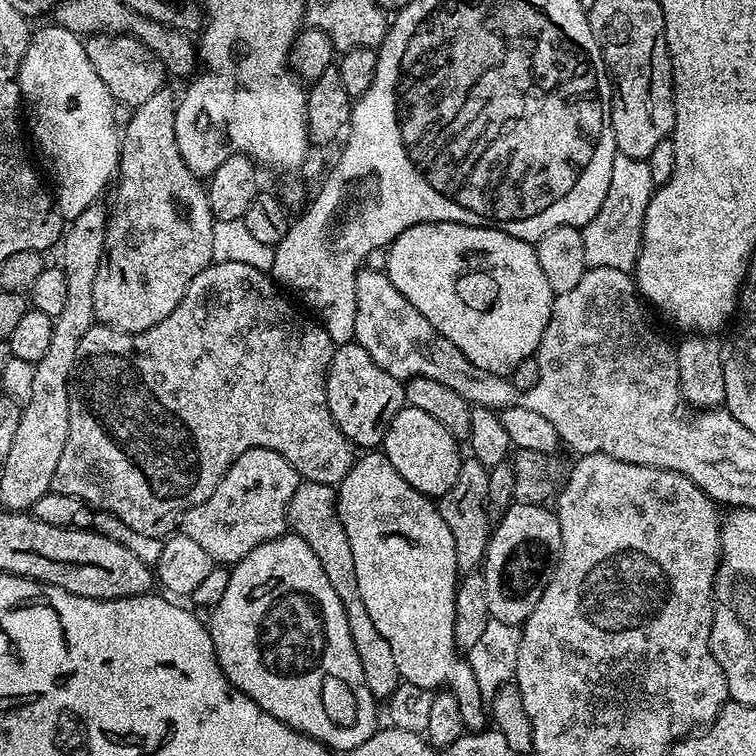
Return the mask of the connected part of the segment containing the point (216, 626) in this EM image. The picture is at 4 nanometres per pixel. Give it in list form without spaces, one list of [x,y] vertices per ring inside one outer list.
[[[285,534],[262,542],[254,546],[254,550],[250,550],[239,562],[231,565],[230,583],[226,586],[226,594],[222,594],[222,602],[218,602],[218,606],[211,609],[210,616],[212,621],[209,619],[206,627],[208,633],[212,635],[212,645],[216,651],[216,660],[220,663],[220,669],[239,692],[246,694],[258,707],[266,710],[266,714],[278,718],[278,722],[290,726],[295,732],[325,744],[336,754],[340,752],[350,754],[358,746],[362,746],[366,738],[376,733],[378,701],[370,694],[370,686],[366,686],[366,674],[362,674],[362,662],[358,658],[358,650],[354,650],[354,638],[350,638],[350,625],[346,623],[346,610],[342,602],[338,602],[338,594],[334,594],[334,586],[330,586],[330,578],[326,578],[326,570],[322,570],[322,562],[318,562],[314,550],[310,550],[310,546],[306,546],[306,542],[302,542],[300,536]]]

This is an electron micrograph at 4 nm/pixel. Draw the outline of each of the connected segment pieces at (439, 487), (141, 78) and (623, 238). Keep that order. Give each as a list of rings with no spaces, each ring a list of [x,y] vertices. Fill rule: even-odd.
[[[405,406],[390,422],[390,426],[384,435],[382,451],[386,458],[390,458],[390,466],[414,486],[423,496],[439,498],[458,482],[462,455],[460,456],[461,445],[445,430],[430,414],[417,408]]]
[[[99,32],[97,36],[90,36],[84,40],[86,54],[90,54],[90,63],[94,70],[98,70],[98,78],[106,82],[106,90],[110,90],[113,100],[135,106],[146,102],[153,94],[158,94],[158,90],[165,87],[166,69],[164,63],[153,54],[153,52],[141,40],[135,40],[133,36],[116,36],[113,32]]]
[[[616,155],[614,166],[610,170],[610,190],[606,190],[606,198],[598,214],[594,214],[592,221],[582,229],[589,268],[609,268],[626,273],[631,273],[635,269],[636,259],[640,253],[646,206],[653,191],[654,185],[647,160]]]

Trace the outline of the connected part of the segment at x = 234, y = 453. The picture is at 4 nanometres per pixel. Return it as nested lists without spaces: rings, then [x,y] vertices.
[[[217,260],[209,264],[206,270],[202,270],[202,274],[198,274],[198,278],[194,278],[194,282],[190,282],[182,302],[178,302],[178,306],[174,306],[174,310],[170,310],[170,314],[166,314],[166,318],[162,318],[162,322],[158,322],[158,326],[150,326],[150,330],[142,330],[141,332],[120,332],[117,328],[107,328],[106,325],[97,322],[92,325],[90,330],[86,330],[86,335],[82,338],[82,342],[78,342],[76,367],[73,368],[72,379],[68,382],[68,393],[70,394],[70,414],[68,415],[70,434],[66,434],[66,450],[62,450],[62,458],[58,458],[58,470],[54,470],[52,491],[58,494],[73,496],[75,500],[82,500],[85,504],[99,511],[114,514],[118,518],[122,518],[122,522],[126,522],[126,526],[130,526],[133,530],[138,530],[138,534],[150,534],[151,536],[167,538],[181,527],[185,514],[191,508],[206,502],[206,498],[210,498],[210,494],[214,494],[214,490],[218,486],[218,482],[226,474],[226,470],[239,456],[246,454],[246,450],[254,450],[255,448],[274,450],[278,454],[282,454],[282,458],[286,458],[286,462],[290,462],[290,466],[294,466],[294,470],[304,480],[338,486],[342,482],[342,478],[346,478],[346,474],[352,468],[354,445],[348,441],[346,434],[342,434],[342,430],[338,430],[338,426],[330,414],[330,406],[326,402],[326,378],[328,377],[328,367],[332,361],[334,345],[330,334],[326,334],[326,330],[319,322],[309,318],[307,315],[304,315],[305,317],[299,316],[282,297],[276,296],[276,292],[278,293],[277,285],[267,271],[254,266],[246,266],[243,262],[222,262]]]

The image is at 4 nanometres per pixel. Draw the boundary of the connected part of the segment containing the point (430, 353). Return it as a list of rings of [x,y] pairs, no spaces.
[[[365,266],[356,274],[356,313],[354,314],[354,340],[360,344],[386,374],[402,382],[415,380],[417,376],[442,382],[450,386],[454,394],[473,406],[499,410],[517,403],[518,393],[511,379],[496,376],[474,366],[450,338],[438,334],[410,302],[398,290],[388,277],[387,271],[375,272],[371,266]]]

